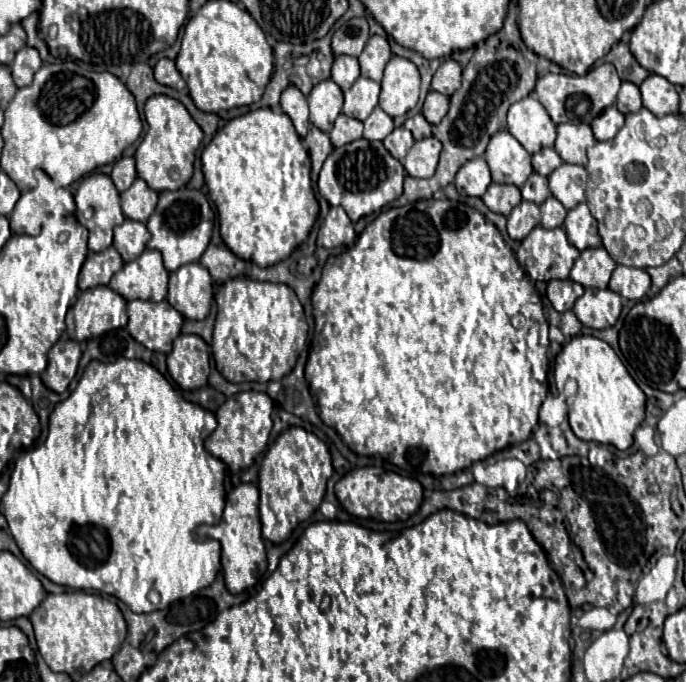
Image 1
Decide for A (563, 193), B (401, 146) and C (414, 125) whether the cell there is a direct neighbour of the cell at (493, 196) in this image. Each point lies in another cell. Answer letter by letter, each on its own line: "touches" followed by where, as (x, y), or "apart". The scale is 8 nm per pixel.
A: apart
B: apart
C: apart

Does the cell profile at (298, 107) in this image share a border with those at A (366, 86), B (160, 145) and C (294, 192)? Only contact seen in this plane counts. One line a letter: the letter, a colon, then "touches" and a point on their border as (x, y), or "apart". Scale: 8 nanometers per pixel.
A: apart
B: apart
C: touches (291, 122)

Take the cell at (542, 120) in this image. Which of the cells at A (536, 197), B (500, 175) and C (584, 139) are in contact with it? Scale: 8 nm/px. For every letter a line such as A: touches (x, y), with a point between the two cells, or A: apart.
A: apart
B: touches (518, 141)
C: touches (555, 137)

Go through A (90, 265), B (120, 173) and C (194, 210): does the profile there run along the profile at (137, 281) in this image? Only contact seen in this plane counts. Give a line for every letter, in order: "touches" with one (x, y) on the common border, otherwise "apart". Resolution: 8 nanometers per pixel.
A: touches (114, 274)
B: apart
C: touches (161, 257)

